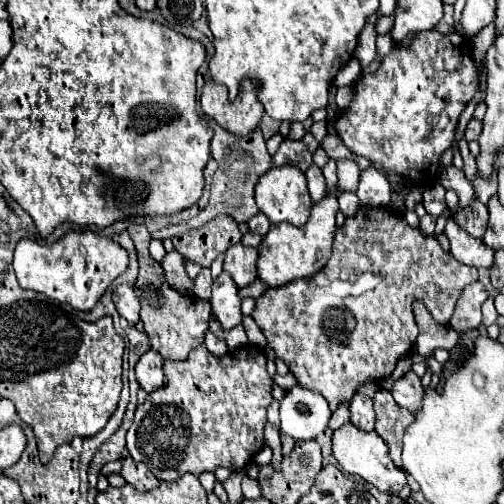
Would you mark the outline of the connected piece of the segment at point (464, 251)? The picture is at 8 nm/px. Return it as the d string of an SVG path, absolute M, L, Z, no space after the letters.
M453 219L447 221L445 233L451 241L451 253L457 261L469 265L469 267L485 267L489 269L495 261L495 251L489 249L481 239L473 239L469 233L465 233Z

